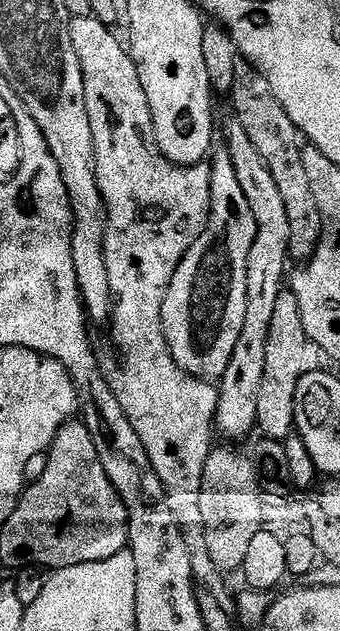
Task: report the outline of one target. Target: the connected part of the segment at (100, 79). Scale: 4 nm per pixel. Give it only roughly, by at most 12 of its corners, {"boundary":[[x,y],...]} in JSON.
{"boundary":[[72,17],[102,191],[118,396],[193,578],[220,398],[162,303],[212,212],[212,166],[158,147],[138,67]]}

